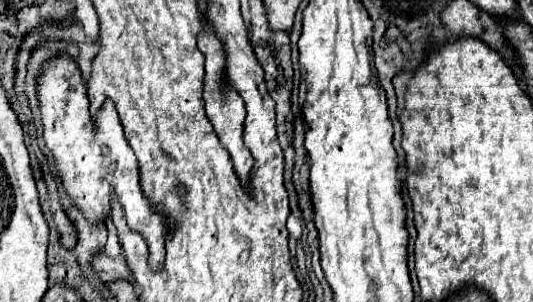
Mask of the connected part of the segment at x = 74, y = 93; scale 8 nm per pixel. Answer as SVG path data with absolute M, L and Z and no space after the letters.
M57 56L49 60L43 68L37 88L39 88L41 116L43 116L43 130L45 130L43 138L51 154L55 156L57 172L67 194L89 218L89 222L109 220L111 196L117 194L129 226L141 232L149 242L151 268L159 270L165 258L167 218L163 214L153 212L153 208L149 206L149 202L145 202L145 196L141 194L139 164L131 146L123 136L113 102L105 102L105 106L97 114L97 128L93 128L87 88L81 80L79 66L69 56Z

